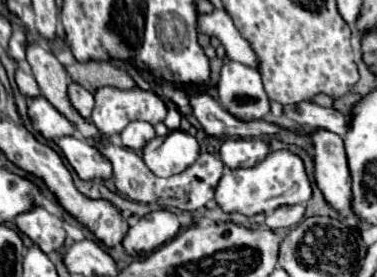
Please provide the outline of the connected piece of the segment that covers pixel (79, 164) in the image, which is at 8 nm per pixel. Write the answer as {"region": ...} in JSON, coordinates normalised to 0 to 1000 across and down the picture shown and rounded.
{"region":[[[164,495],[154,509],[154,531],[218,653],[297,639],[292,581],[281,581],[281,567],[271,567],[271,552],[260,552],[260,538],[244,531],[228,502]]]}

